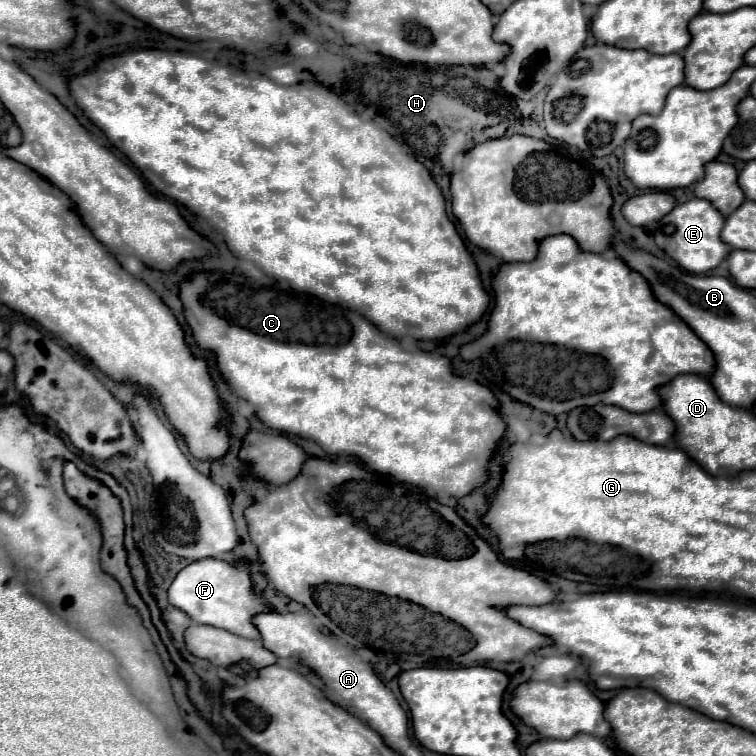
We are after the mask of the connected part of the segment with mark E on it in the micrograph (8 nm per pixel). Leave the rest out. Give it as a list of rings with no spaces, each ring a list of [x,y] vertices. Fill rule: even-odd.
[[[691,199],[687,203],[677,205],[669,215],[659,221],[659,227],[655,231],[655,243],[685,271],[709,273],[711,269],[719,267],[731,253],[731,247],[721,241],[723,225],[725,217],[711,203],[707,203],[705,199]]]

